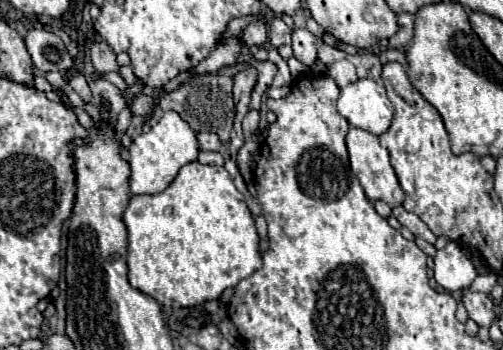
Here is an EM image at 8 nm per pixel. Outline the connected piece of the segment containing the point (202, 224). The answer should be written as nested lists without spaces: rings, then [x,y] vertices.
[[[186,163],[178,177],[156,195],[132,195],[124,211],[128,229],[128,279],[130,285],[156,299],[160,305],[192,307],[204,301],[218,299],[224,289],[236,287],[238,281],[250,277],[262,267],[258,253],[258,233],[242,193],[232,183],[224,167]]]

